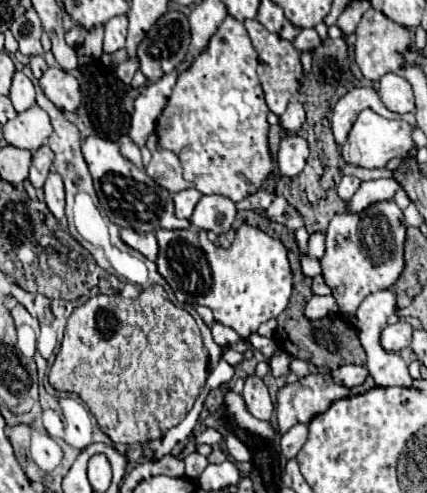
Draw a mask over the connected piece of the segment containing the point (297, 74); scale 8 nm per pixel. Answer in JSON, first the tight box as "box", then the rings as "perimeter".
{"box":[244,20,304,116],"perimeter":[[[246,20],[244,26],[246,26],[248,36],[250,36],[250,40],[252,40],[252,44],[258,52],[258,76],[260,76],[260,82],[262,82],[266,104],[276,116],[282,116],[286,112],[288,102],[298,92],[300,80],[304,76],[302,62],[300,62],[300,52],[292,46],[292,42],[282,40],[274,32],[268,32],[258,20]]]}

